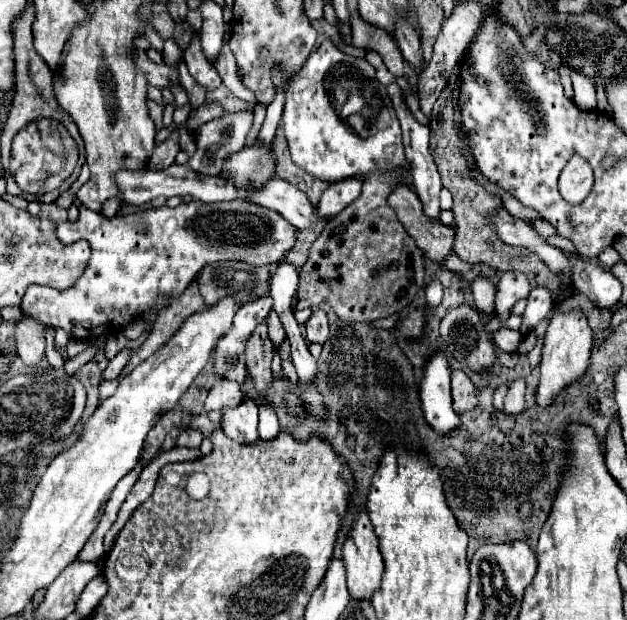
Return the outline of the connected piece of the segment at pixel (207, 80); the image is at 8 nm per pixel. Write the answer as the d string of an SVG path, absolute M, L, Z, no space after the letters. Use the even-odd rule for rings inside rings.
M194 33L190 47L186 49L186 65L190 75L204 85L206 89L216 89L218 85L222 85L220 75L216 73L216 69L210 65L210 61L206 59L206 55L202 55L202 47L200 47L200 35Z

